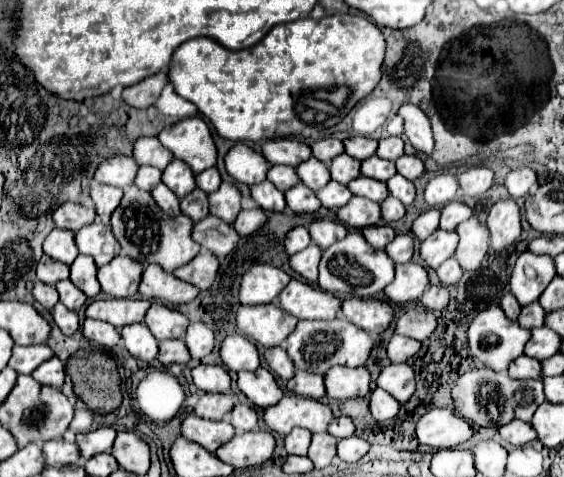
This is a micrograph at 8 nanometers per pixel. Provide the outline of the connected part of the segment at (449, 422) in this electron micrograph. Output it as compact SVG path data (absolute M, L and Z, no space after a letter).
M431 409L417 421L417 439L421 445L439 449L453 449L473 437L473 427L453 409Z

